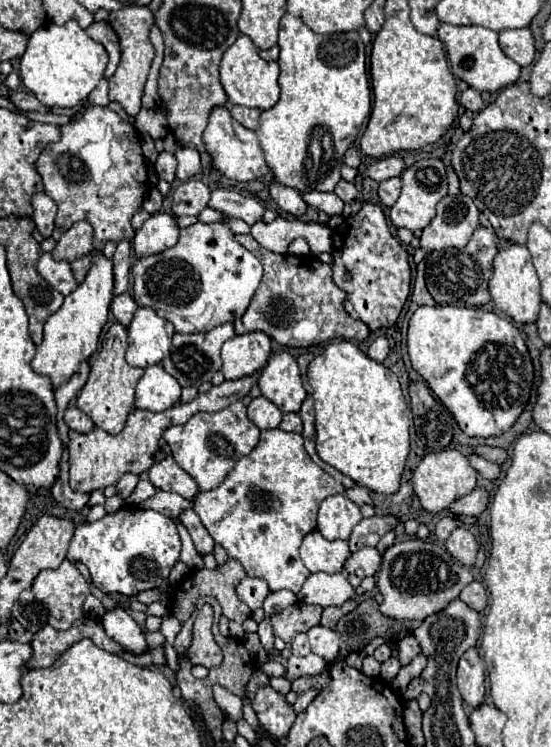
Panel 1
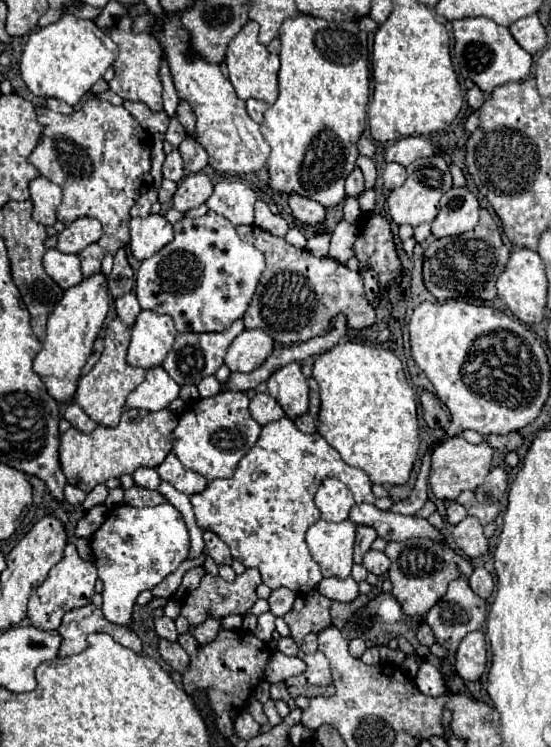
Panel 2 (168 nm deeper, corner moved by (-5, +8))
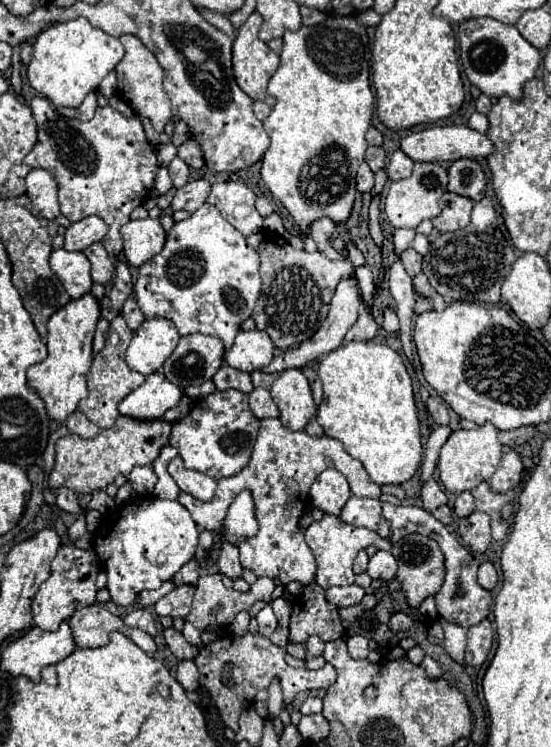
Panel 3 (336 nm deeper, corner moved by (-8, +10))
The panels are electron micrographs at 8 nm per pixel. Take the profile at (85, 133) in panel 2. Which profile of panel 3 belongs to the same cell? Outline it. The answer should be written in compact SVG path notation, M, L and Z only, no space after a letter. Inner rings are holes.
M34 96L30 108L38 124L38 142L24 158L24 164L48 170L56 178L60 186L60 210L70 222L92 214L100 216L108 224L104 248L108 256L118 258L124 244L120 228L130 220L130 212L144 204L158 172L154 146L146 140L140 120L136 116L126 118L110 104L98 106L94 118L86 122L66 118L44 96Z

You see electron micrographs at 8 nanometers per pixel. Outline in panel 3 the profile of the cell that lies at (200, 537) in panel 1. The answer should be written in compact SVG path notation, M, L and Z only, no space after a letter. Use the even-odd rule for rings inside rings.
M224 542L216 560L218 568L222 574L226 574L228 578L238 578L242 574L242 566L238 560L238 548L230 542Z

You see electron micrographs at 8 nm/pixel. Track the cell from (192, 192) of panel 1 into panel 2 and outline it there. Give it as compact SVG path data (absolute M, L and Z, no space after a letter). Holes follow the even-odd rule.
M203 172L189 174L179 182L179 190L173 196L173 208L177 208L179 212L197 208L211 196L211 192L213 192L213 184Z

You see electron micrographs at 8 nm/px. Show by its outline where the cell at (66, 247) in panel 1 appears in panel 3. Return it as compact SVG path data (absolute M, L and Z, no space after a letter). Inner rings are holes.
M88 216L72 222L64 234L64 250L86 250L90 244L100 242L108 232L108 226L98 216Z

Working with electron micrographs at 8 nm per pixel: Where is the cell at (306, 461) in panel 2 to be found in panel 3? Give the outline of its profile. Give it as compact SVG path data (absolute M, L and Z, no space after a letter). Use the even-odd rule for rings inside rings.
M266 418L260 422L258 440L254 444L252 456L248 466L230 478L218 480L216 494L210 502L202 502L186 492L180 492L178 502L192 514L194 522L210 530L214 534L224 532L224 518L232 504L232 500L242 492L248 490L254 498L254 510L258 520L258 532L252 538L242 538L238 544L240 562L244 568L252 570L256 576L278 578L284 586L290 582L300 582L304 586L314 582L316 576L316 560L304 540L304 530L300 526L300 518L304 516L310 504L310 486L326 468L334 468L350 478L350 490L358 498L380 498L380 486L370 482L366 468L362 462L354 460L342 446L340 440L330 436L308 436L304 430L290 430L278 418Z

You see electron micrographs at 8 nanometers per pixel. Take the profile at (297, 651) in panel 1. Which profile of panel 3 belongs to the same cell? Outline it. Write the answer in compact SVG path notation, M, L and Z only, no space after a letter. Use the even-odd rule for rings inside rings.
M310 636L306 642L306 650L310 656L320 656L324 652L324 640L320 636Z

